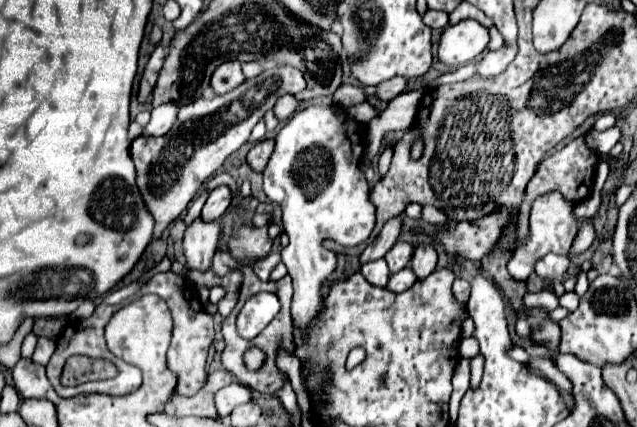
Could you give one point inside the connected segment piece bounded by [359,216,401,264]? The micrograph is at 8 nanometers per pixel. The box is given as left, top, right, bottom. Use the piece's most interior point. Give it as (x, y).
(389, 233)

